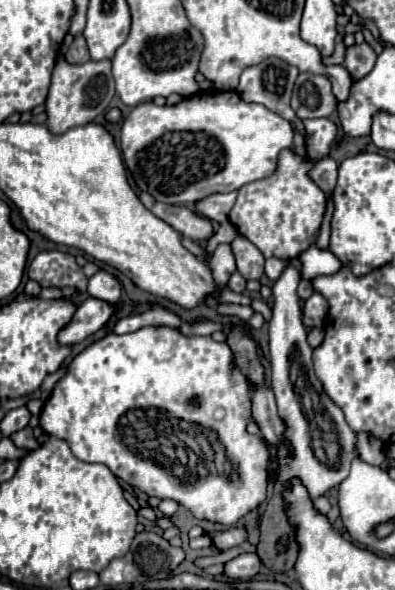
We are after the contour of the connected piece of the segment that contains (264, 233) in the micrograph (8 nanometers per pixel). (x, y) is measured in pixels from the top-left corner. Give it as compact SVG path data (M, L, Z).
M304 119L302 123L306 129L306 157L298 155L294 149L282 149L278 155L278 169L262 181L240 187L236 205L230 211L230 223L240 235L252 241L264 257L298 257L312 243L316 243L326 211L326 197L322 189L310 179L308 171L328 155L336 139L336 125L330 119Z

